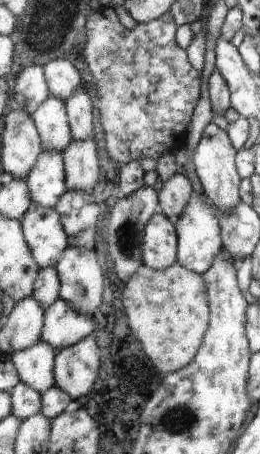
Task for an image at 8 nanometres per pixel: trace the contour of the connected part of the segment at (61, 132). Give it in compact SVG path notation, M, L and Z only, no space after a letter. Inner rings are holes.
M50 94L32 115L42 147L48 151L63 153L73 140L64 103L62 99Z

